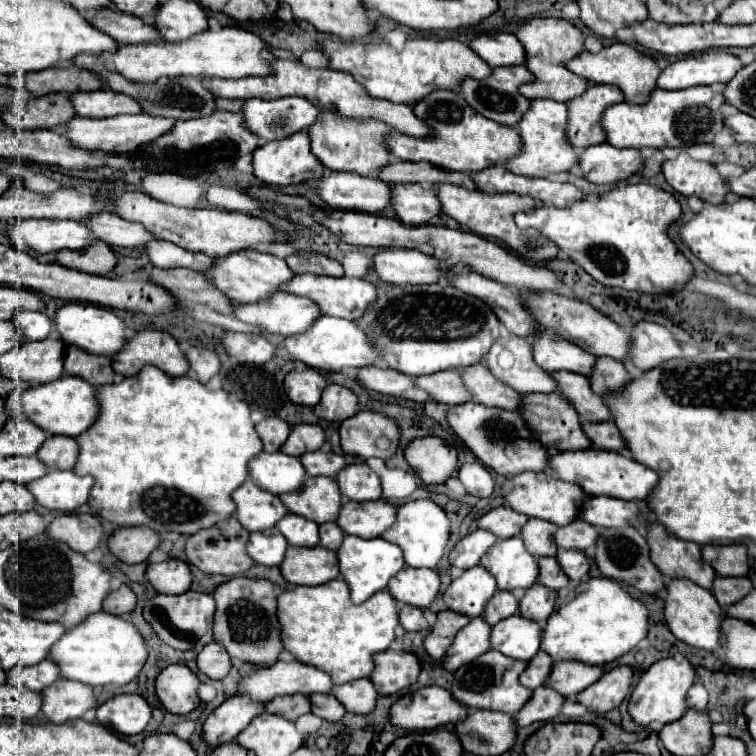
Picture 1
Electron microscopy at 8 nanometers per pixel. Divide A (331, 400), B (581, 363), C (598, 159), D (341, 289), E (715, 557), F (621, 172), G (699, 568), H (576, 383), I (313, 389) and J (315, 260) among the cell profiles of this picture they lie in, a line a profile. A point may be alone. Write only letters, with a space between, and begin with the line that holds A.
A
B
C F
D
E
G
H
I
J

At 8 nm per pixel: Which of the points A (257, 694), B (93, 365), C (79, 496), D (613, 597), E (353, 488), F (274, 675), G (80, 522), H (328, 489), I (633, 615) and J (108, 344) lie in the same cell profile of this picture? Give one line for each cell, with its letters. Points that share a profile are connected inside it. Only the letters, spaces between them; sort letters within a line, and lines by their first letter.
A F
B
C
D I
E
G
H
J

